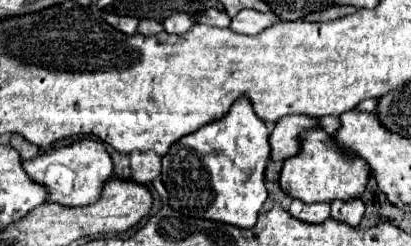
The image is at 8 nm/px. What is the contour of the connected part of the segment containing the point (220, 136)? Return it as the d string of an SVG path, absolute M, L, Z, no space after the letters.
M239 96L225 116L209 122L207 126L187 134L187 136L179 138L175 144L171 144L169 152L163 156L161 180L169 192L169 204L175 210L179 210L181 214L193 216L193 218L227 222L227 224L233 224L239 228L251 228L259 216L259 210L263 208L263 202L267 200L265 174L263 174L267 160L269 160L267 122L261 120L253 112L251 100L247 96Z

